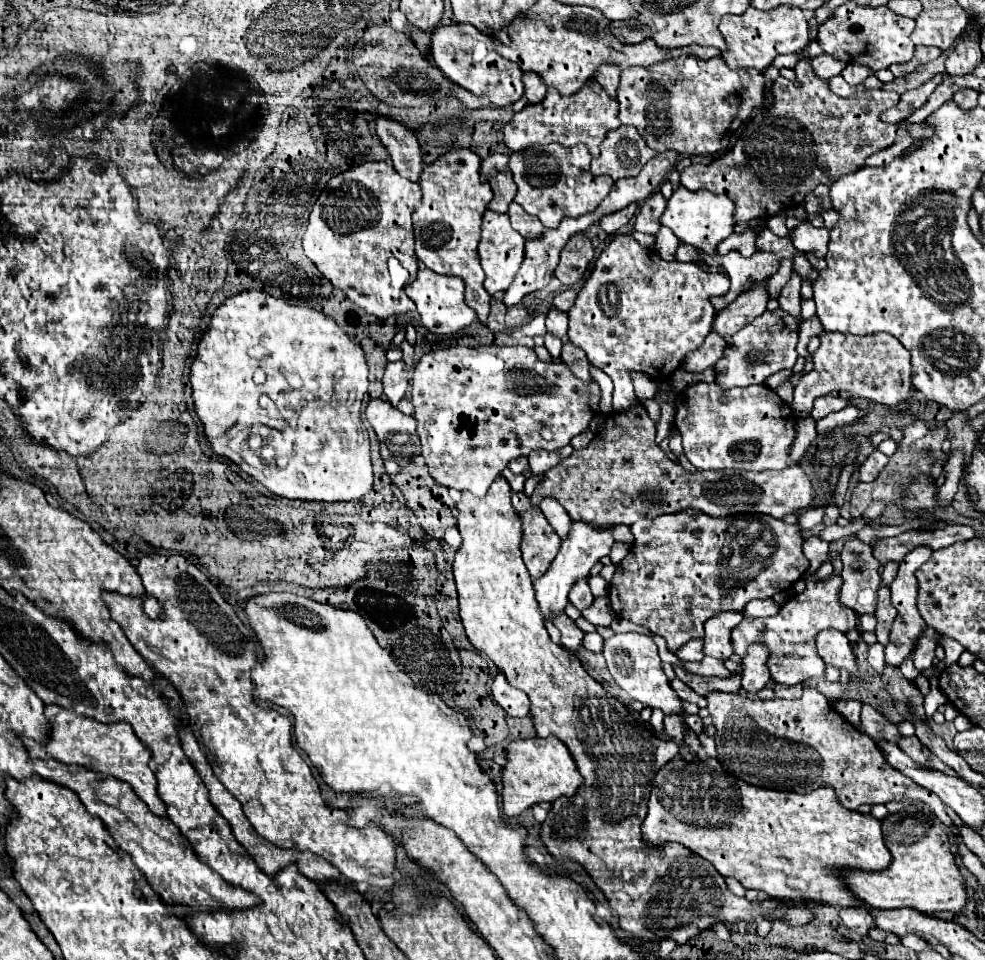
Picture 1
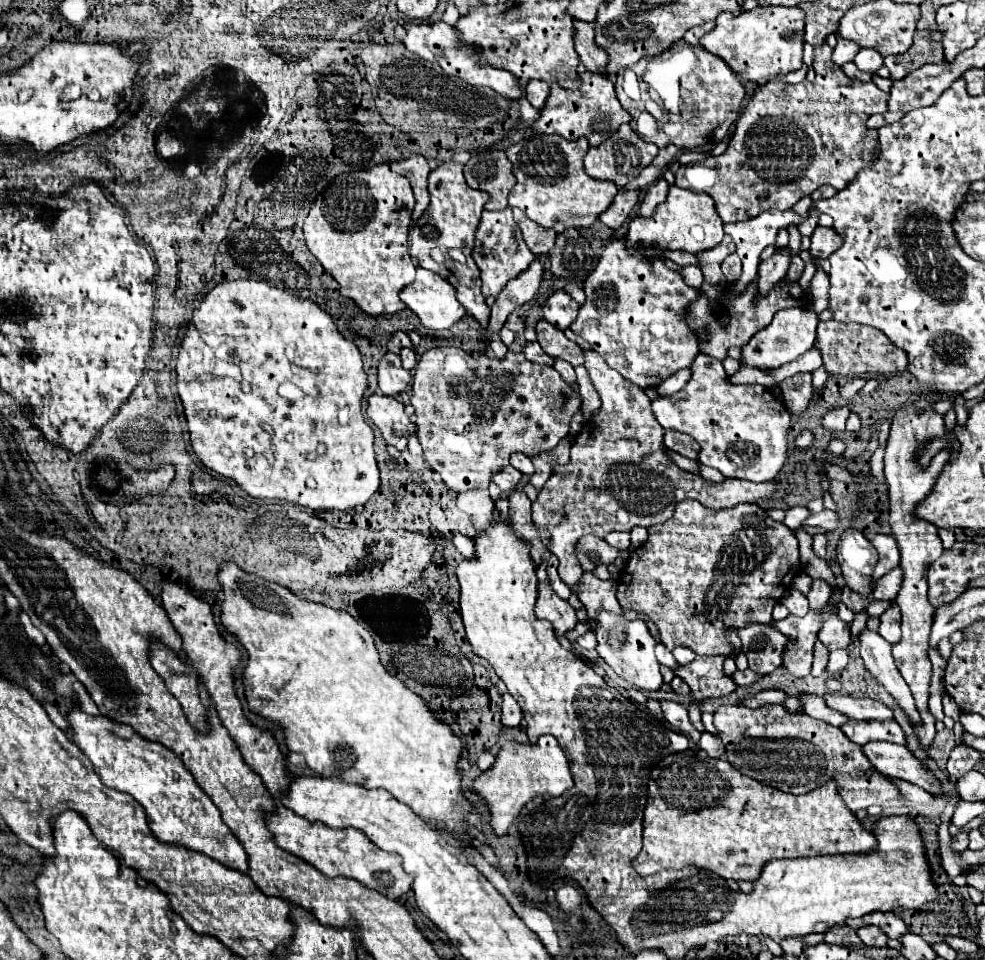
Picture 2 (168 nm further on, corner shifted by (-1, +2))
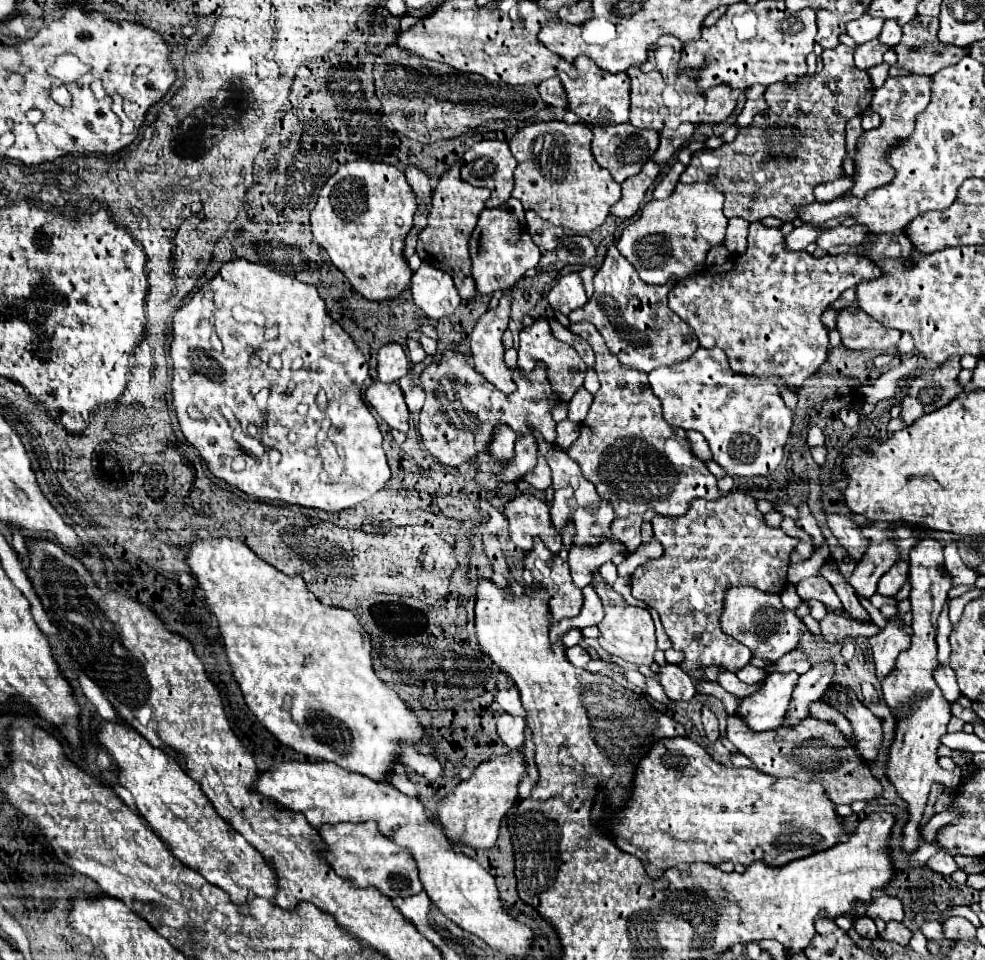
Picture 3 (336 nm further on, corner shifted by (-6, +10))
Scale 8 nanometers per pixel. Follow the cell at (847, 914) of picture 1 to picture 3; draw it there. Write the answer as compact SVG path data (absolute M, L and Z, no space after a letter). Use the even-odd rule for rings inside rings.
M880 895L876 897L870 905L868 905L868 911L866 915L870 919L882 919L882 921L902 921L904 913L902 913L902 903L898 897L892 897L892 895Z

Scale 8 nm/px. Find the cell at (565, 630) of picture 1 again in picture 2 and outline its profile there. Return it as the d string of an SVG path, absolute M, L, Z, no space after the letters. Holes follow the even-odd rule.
M543 565L537 567L537 579L539 579L539 597L535 603L535 615L539 619L549 621L557 635L565 635L577 623L575 609L567 601L561 601L561 597L551 589Z

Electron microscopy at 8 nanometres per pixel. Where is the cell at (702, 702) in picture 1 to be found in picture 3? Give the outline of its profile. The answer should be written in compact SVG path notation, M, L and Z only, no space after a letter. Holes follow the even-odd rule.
M730 491L718 501L696 499L682 517L656 515L652 527L654 537L664 545L664 555L640 565L632 573L630 587L636 599L658 611L672 647L684 653L680 667L660 667L658 683L668 699L690 701L696 691L686 671L722 665L738 673L752 659L748 647L720 633L718 619L724 603L724 589L728 589L728 585L752 585L768 593L780 593L786 587L790 551L798 545L798 539L788 537L780 527L768 527L764 515L756 509L756 499L738 491Z

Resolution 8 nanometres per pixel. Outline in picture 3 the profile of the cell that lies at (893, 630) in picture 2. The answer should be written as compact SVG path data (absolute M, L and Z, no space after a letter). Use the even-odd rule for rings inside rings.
M908 599L900 601L898 615L888 621L886 629L882 629L880 635L868 638L872 651L874 651L878 681L882 681L886 675L894 671L898 655L910 647L910 637L898 627L898 623L902 621L902 615L908 611L910 611L910 601Z

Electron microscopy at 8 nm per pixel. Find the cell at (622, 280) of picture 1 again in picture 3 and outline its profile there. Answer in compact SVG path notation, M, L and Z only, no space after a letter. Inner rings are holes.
M610 245L606 259L594 277L592 299L584 307L572 311L568 319L570 323L590 321L620 363L636 365L636 369L650 373L660 365L686 361L698 349L698 337L692 327L668 307L666 295L672 287L674 285L644 285L616 245Z

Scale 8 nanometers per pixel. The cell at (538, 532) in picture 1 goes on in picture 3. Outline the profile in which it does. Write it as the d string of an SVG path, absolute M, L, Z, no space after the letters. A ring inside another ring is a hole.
M518 495L514 501L508 501L504 507L504 515L508 519L510 539L524 551L532 549L532 537L540 537L548 549L558 555L562 538L548 513L548 505L534 495Z

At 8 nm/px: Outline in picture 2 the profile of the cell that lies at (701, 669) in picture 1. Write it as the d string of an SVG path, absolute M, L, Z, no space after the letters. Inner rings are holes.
M745 669L745 671L735 671L733 675L729 675L737 685L751 685L751 683L755 683L755 681L759 681L761 677L757 675L757 673L751 673L751 669Z

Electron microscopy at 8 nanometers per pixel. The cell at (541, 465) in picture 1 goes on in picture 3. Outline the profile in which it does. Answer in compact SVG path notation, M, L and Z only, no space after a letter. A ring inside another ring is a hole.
M538 457L538 465L530 473L526 473L522 479L526 483L530 483L534 489L540 489L540 491L548 489L550 487L550 469L548 469L546 459Z

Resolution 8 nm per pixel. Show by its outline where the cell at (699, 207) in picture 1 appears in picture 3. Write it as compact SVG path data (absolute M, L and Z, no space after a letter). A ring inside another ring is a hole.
M678 183L672 197L662 199L662 201L654 199L654 201L644 205L640 217L634 219L624 229L616 247L624 257L628 257L628 261L634 265L640 279L648 285L664 285L670 279L676 279L676 281L684 279L706 263L706 253L710 247L724 243L728 219L722 213L722 203L724 203L724 195L712 183L696 183L696 185Z

